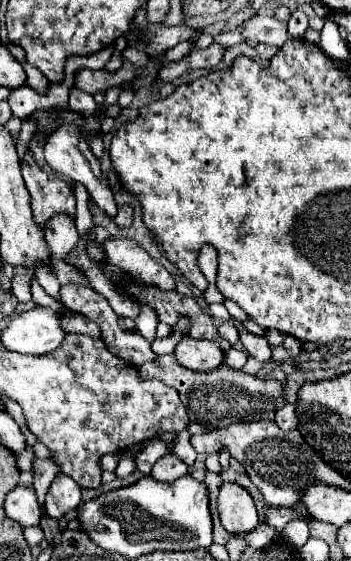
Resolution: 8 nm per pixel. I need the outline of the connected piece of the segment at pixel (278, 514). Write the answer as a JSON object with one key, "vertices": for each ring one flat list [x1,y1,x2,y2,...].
{"vertices":[[269,507,265,510,265,523,274,527,278,531,282,531,285,525,293,519,303,519,292,508,284,507]]}

